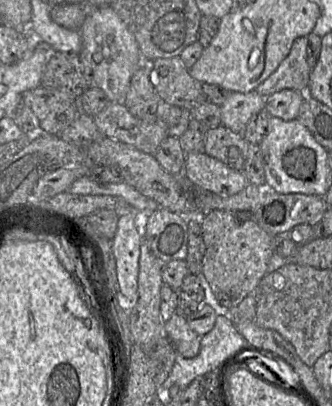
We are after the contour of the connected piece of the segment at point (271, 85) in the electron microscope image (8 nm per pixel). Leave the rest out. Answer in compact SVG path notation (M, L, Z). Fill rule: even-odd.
M298 37L291 47L288 56L278 68L257 88L261 96L267 96L283 89L307 92L311 69L307 63L308 39Z

